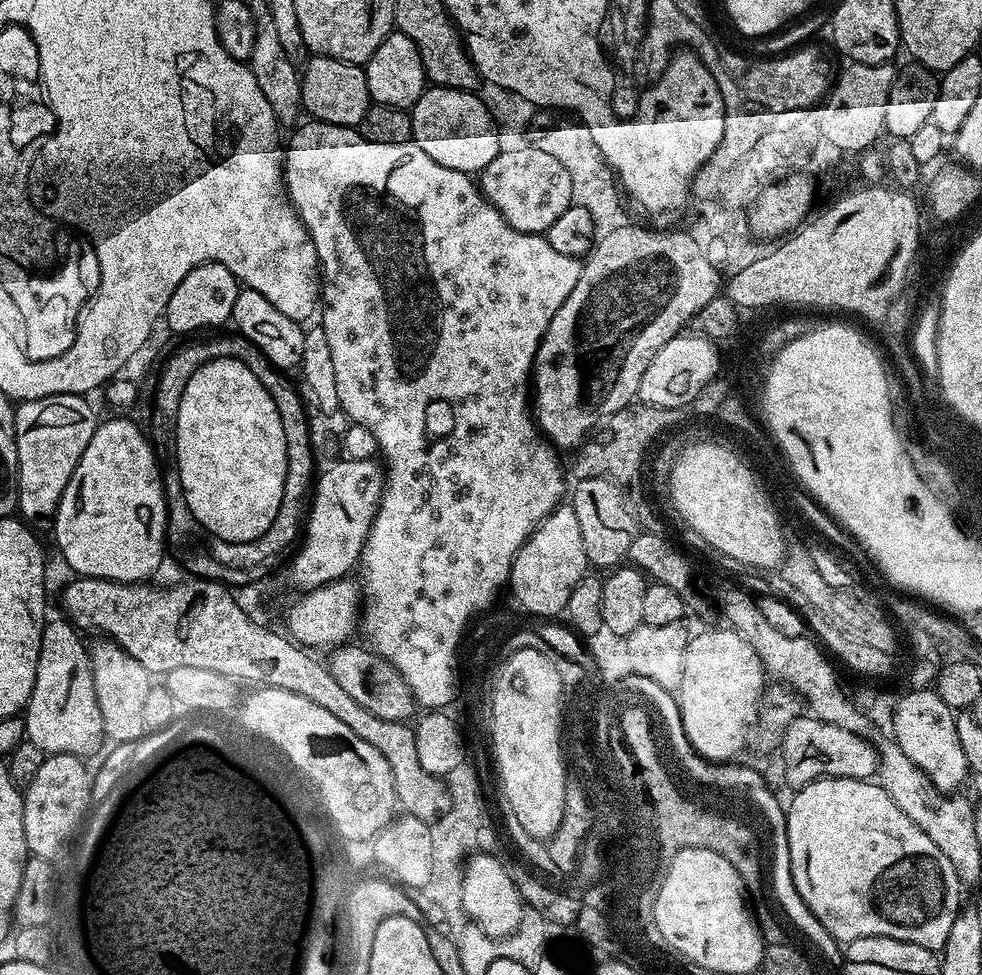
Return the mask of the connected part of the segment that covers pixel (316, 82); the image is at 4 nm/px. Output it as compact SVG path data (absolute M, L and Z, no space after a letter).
M309 55L300 72L300 103L313 121L340 124L343 128L359 125L370 106L372 95L366 86L366 74L359 64L329 56Z

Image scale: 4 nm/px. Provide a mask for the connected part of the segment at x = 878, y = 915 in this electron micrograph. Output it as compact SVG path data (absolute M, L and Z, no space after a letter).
M823 776L804 785L786 804L790 866L806 906L837 942L885 936L933 950L943 949L950 926L962 911L962 885L950 858L890 798L879 783Z

